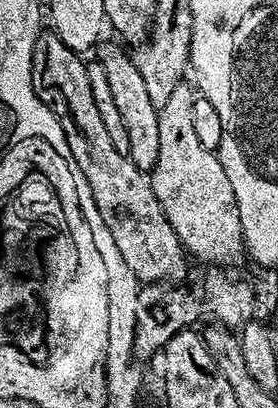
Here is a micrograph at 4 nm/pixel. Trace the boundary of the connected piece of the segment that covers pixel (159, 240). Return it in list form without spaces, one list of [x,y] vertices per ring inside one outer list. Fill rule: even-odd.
[[[53,31],[42,32],[35,43],[33,51],[33,86],[35,87],[35,95],[39,95],[39,99],[53,112],[55,119],[59,119],[59,127],[63,127],[63,135],[67,135],[67,147],[71,147],[73,164],[76,165],[77,172],[82,173],[87,179],[87,187],[91,187],[91,195],[95,199],[95,207],[99,211],[99,215],[103,215],[103,223],[107,223],[107,231],[111,231],[111,239],[115,239],[115,247],[119,247],[119,255],[123,255],[123,263],[127,263],[127,267],[137,276],[138,282],[141,283],[169,283],[172,282],[172,277],[183,276],[185,273],[185,261],[187,262],[185,246],[182,245],[179,235],[175,235],[175,231],[171,227],[171,223],[167,219],[159,199],[155,199],[152,180],[144,172],[138,170],[135,167],[135,163],[129,160],[128,157],[119,155],[119,151],[115,151],[115,146],[111,144],[107,127],[103,127],[103,119],[99,115],[99,107],[95,104],[95,99],[91,95],[91,79],[89,78],[88,64],[83,60],[82,54],[65,46],[63,40],[57,37]]]

